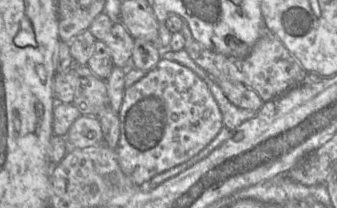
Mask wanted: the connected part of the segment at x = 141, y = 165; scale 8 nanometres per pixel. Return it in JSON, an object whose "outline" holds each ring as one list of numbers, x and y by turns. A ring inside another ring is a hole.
{"outline":[[164,58,143,78,125,88,118,117,119,140,114,150,123,173,139,187,149,185,155,175,197,155,223,127,221,111,207,84,189,68]]}

